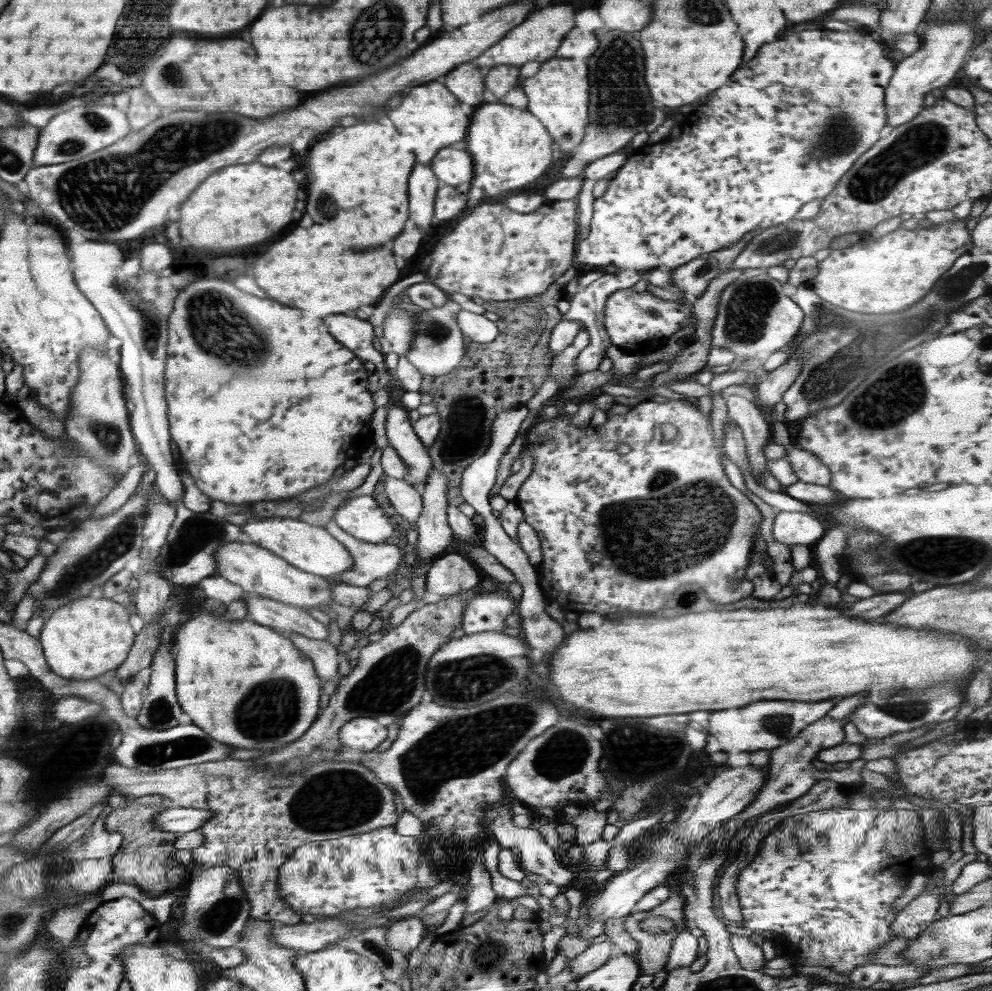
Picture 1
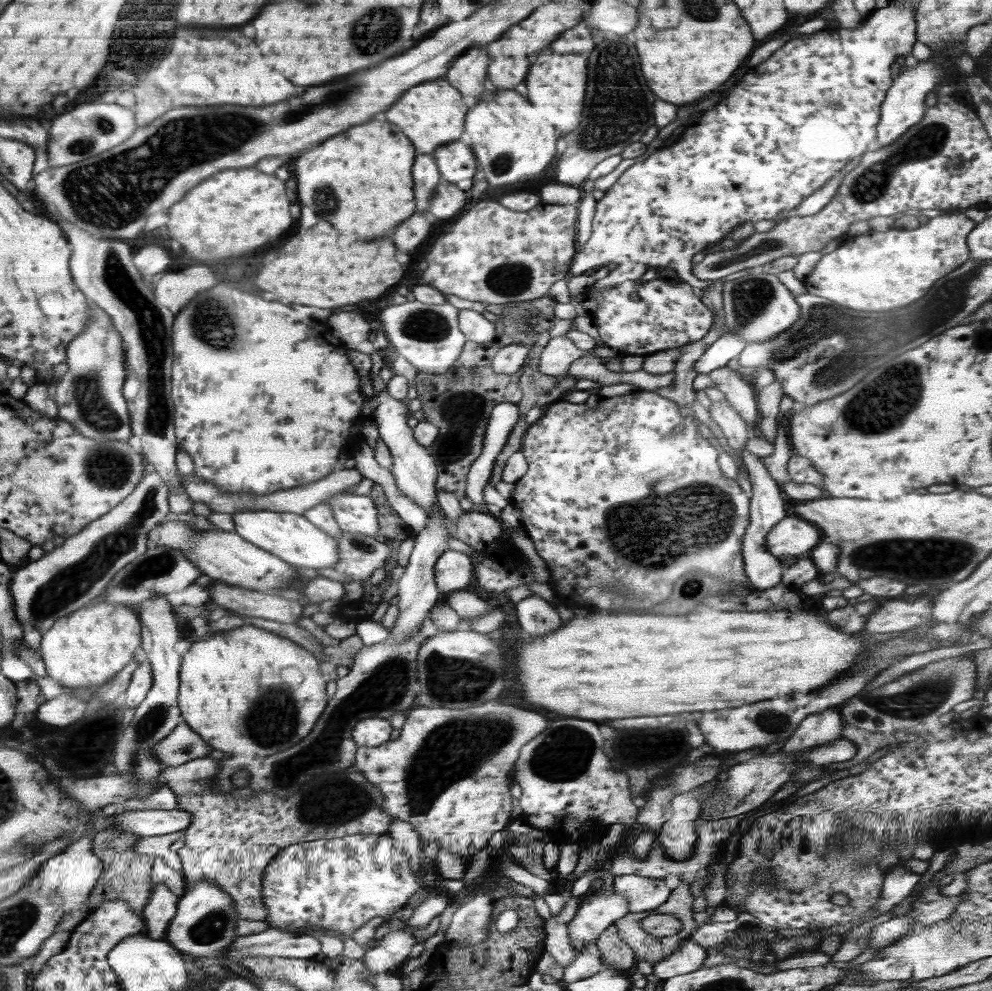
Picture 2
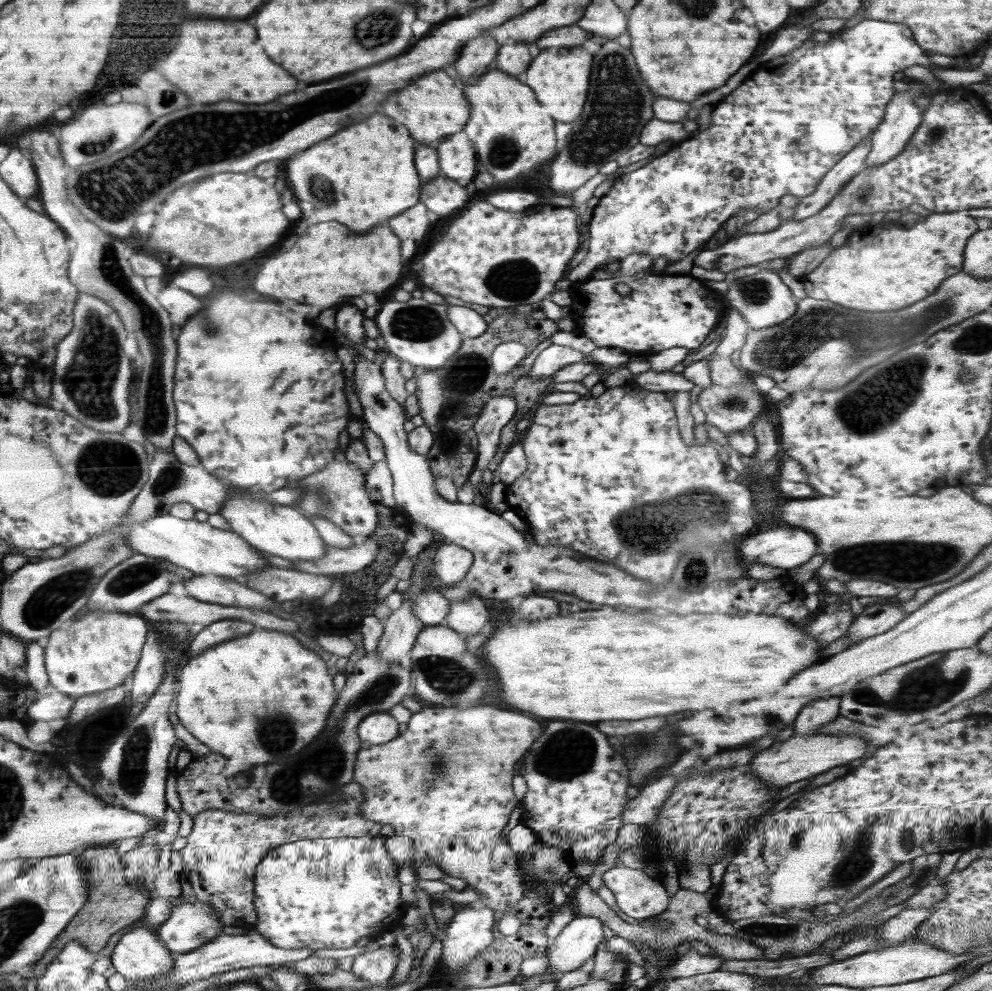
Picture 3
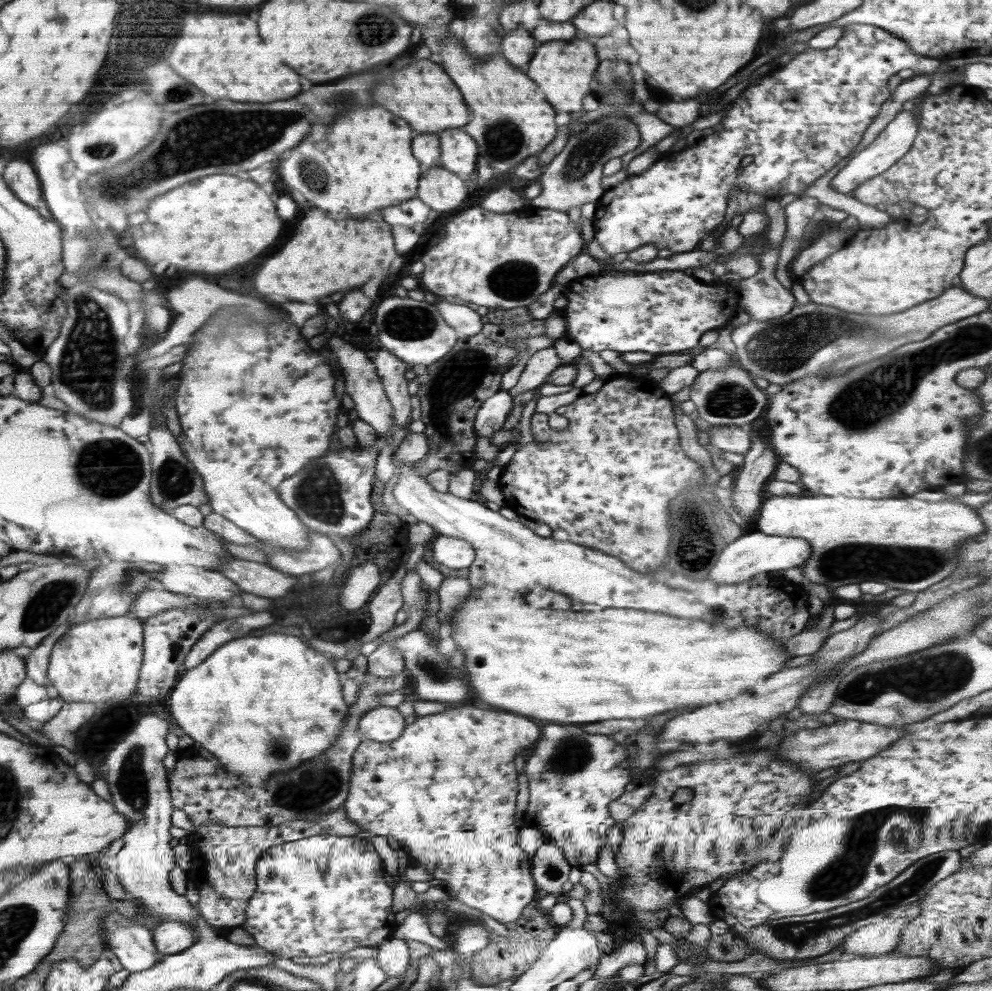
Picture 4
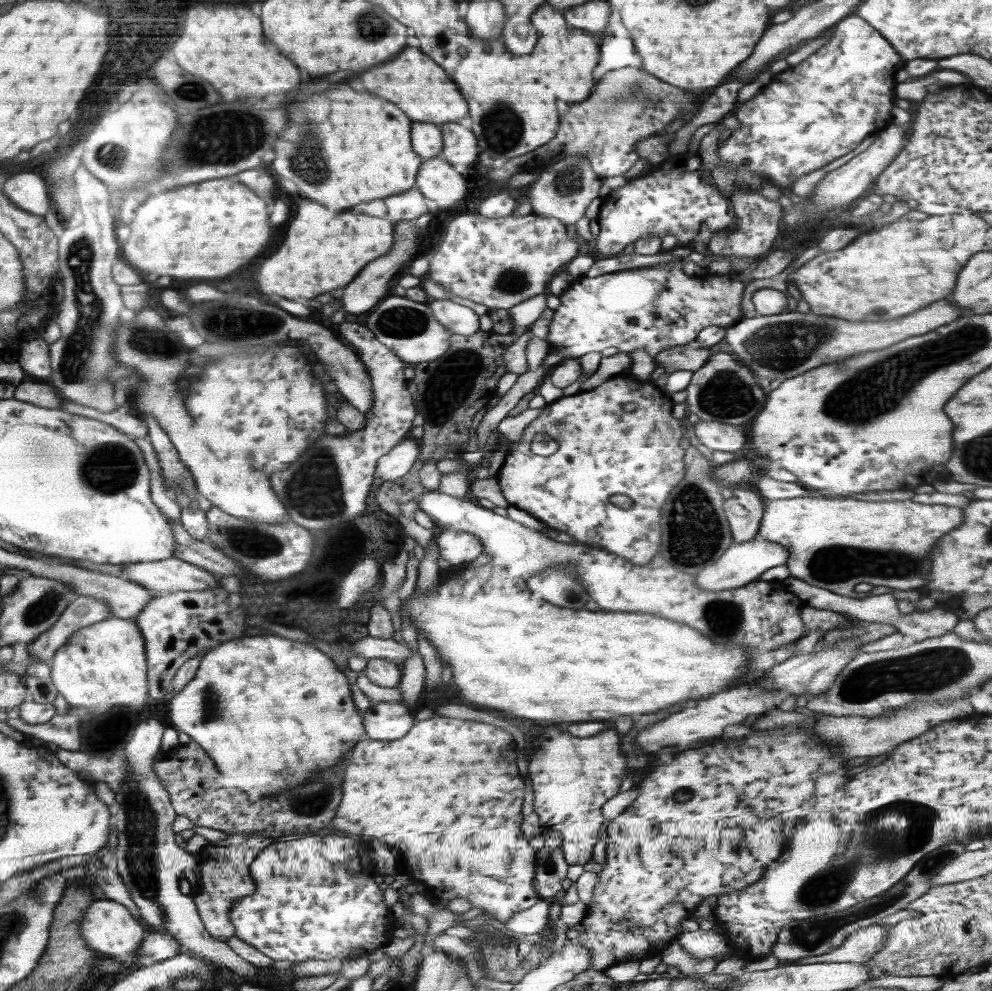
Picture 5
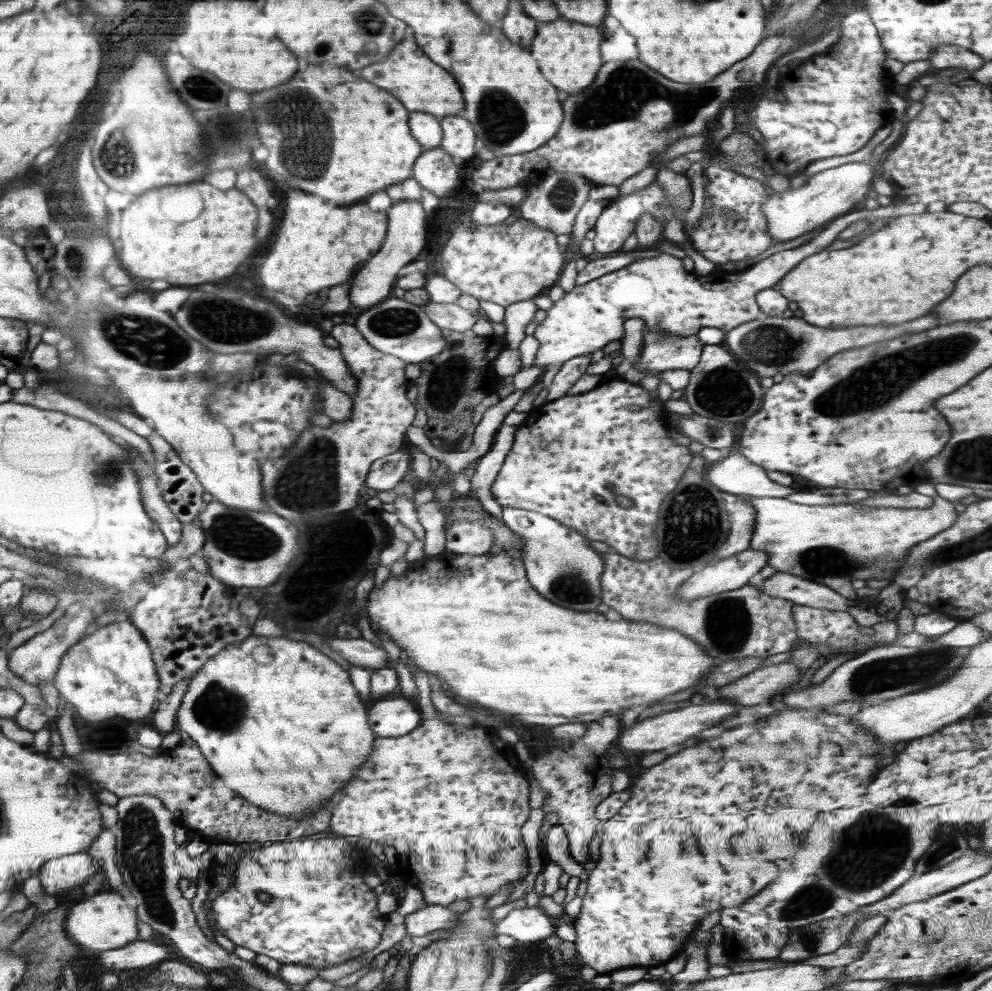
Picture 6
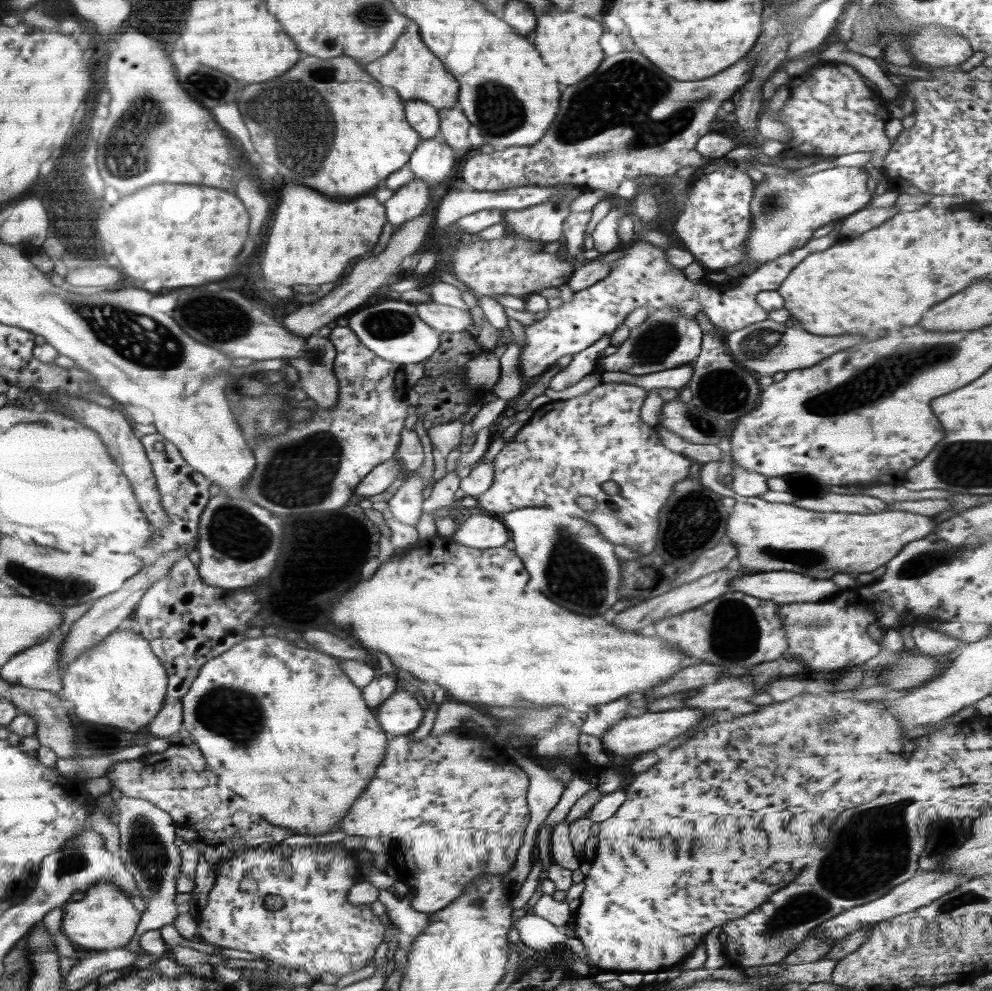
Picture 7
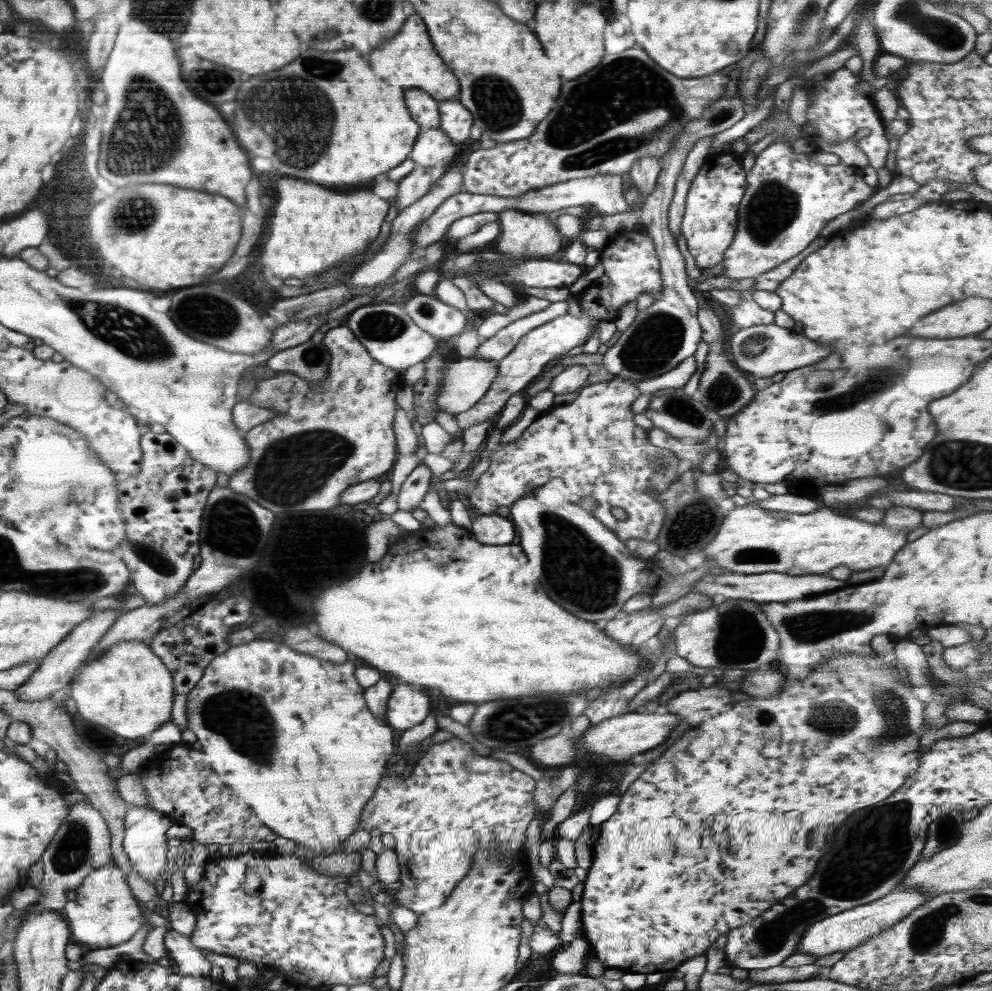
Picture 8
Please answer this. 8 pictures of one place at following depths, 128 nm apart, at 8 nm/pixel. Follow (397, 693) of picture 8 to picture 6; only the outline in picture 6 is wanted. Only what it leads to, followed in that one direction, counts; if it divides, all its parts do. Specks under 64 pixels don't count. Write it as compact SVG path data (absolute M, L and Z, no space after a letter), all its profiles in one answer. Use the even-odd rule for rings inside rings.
M405 697L378 701L368 710L368 724L378 737L404 736L422 721L421 712Z

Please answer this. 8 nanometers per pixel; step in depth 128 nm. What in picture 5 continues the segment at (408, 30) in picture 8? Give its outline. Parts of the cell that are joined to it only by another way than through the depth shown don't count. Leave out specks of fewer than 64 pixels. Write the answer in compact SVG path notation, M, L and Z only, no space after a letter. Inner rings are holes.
M418 47L404 48L394 60L378 64L372 70L364 72L360 80L368 92L374 92L374 96L382 96L398 104L398 108L402 108L406 117L414 122L433 122L439 125L456 122L468 114L468 104L456 84L427 54L422 54Z

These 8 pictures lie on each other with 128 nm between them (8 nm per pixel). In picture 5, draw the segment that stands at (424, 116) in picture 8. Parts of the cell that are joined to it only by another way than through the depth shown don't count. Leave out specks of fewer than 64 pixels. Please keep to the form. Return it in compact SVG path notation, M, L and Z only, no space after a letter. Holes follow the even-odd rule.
M413 122L411 144L414 152L424 161L439 156L443 150L443 136L439 126L433 122Z

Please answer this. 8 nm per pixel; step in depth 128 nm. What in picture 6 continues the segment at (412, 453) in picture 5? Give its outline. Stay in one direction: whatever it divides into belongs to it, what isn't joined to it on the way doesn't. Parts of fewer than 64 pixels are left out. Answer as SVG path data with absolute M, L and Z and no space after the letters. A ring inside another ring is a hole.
M398 449L392 454L375 460L370 467L365 486L376 491L390 490L402 481L406 472L410 470L411 456L409 452Z

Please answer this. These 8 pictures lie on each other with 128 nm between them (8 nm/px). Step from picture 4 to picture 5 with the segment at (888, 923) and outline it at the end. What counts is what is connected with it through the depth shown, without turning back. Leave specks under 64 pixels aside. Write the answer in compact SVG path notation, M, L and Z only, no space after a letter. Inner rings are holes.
M874 923L853 932L838 948L824 954L822 962L868 962L883 947L889 928L888 925Z

